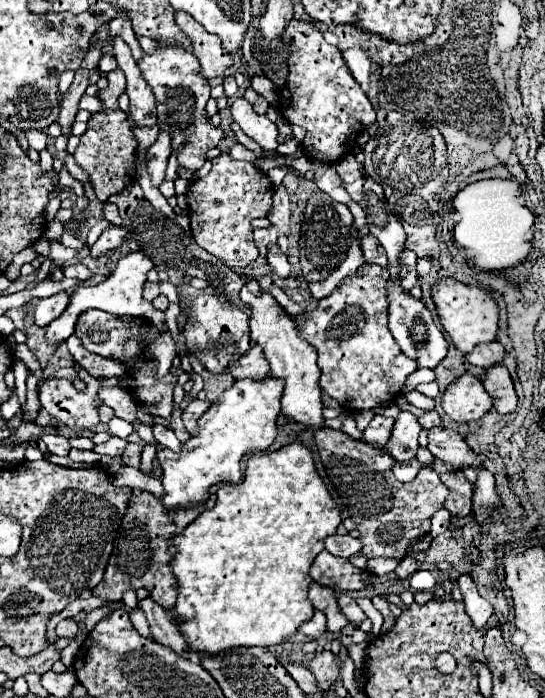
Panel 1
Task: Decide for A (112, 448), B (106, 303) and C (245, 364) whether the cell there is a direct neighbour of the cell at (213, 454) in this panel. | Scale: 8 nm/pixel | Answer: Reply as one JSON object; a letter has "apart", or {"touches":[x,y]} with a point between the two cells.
{"A":"apart","B":"apart","C":{"touches":[252,378]}}

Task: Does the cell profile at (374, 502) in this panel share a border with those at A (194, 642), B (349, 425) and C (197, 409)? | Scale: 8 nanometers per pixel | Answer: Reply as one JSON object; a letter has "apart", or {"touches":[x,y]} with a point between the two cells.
{"A":{"touches":[332,495]},"B":{"touches":[349,435]},"C":"apart"}

